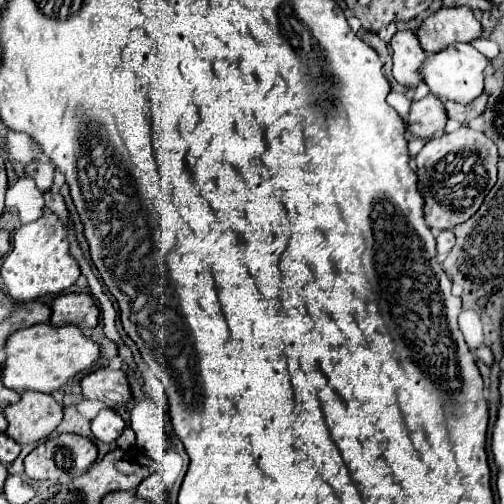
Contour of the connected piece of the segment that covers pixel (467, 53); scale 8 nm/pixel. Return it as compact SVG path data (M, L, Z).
M450 43L446 49L438 53L428 53L424 65L420 67L422 81L428 85L430 93L434 93L440 99L450 99L456 103L470 103L482 93L484 83L484 69L490 61L474 49L470 43Z

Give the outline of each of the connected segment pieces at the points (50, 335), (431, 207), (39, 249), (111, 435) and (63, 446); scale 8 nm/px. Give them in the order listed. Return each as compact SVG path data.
M50 323L32 325L26 329L14 331L6 341L6 361L2 365L2 381L10 389L34 389L42 393L58 391L66 385L76 373L92 369L100 357L100 347L84 337L74 325L52 327Z
M460 127L440 139L430 139L414 157L418 191L424 199L424 219L430 229L454 229L468 221L484 201L484 195L496 183L498 147L482 131Z
M44 211L44 215L28 225L22 225L14 235L14 247L6 255L2 265L2 279L6 285L6 291L16 301L32 301L44 295L58 295L72 287L80 277L78 261L70 255L70 243L68 243L68 231L64 229L62 221L52 215L50 211Z
M102 409L96 415L96 419L92 419L92 433L96 439L104 443L116 441L122 435L124 427L126 427L124 419L114 409Z
M64 433L34 447L26 455L24 467L30 479L56 481L64 473L86 473L96 457L98 449L90 439L74 433Z

